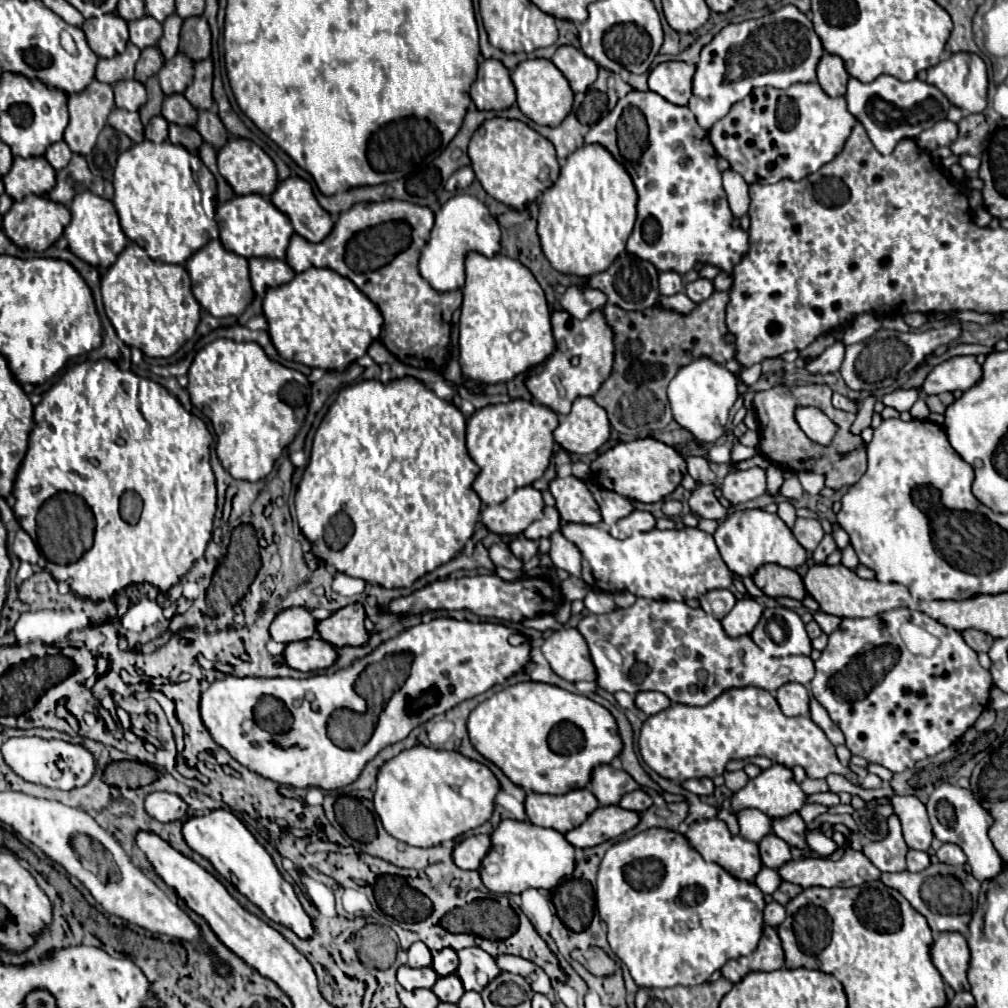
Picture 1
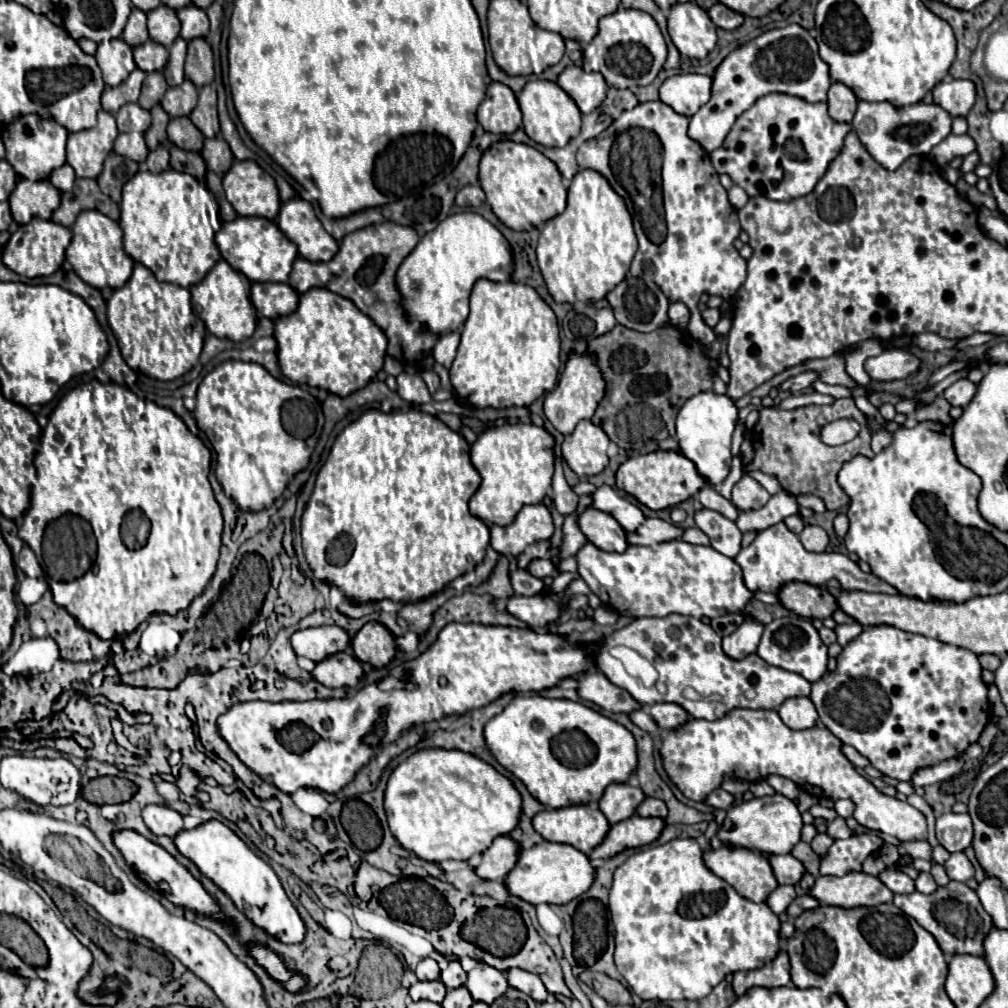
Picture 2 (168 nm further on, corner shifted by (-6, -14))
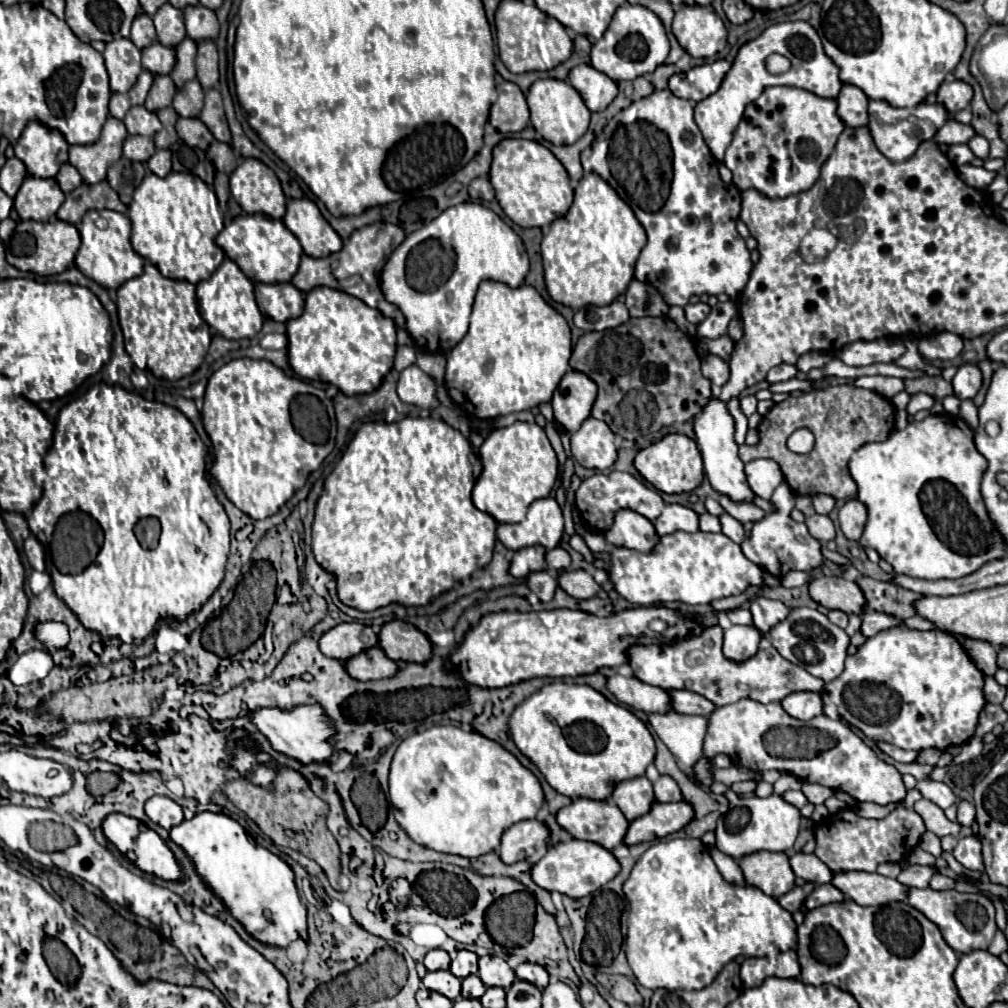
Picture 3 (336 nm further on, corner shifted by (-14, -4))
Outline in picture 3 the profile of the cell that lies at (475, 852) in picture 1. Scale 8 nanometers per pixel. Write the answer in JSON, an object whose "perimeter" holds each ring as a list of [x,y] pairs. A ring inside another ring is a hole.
{"perimeter":[[[541,820],[517,822],[503,834],[499,856],[505,864],[533,858],[549,842],[549,834],[549,828]]]}

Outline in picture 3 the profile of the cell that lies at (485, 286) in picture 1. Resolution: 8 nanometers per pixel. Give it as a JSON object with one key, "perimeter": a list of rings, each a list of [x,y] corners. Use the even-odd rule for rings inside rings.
{"perimeter":[[[485,280],[479,284],[469,332],[449,352],[445,368],[445,388],[451,400],[479,420],[495,420],[499,416],[531,410],[543,402],[549,402],[561,378],[569,369],[571,358],[571,332],[567,320],[551,308],[535,288],[519,286],[509,288],[507,284]]]}

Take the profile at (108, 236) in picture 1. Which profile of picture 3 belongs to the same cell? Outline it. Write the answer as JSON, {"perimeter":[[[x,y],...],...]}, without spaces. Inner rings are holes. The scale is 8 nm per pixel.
{"perimeter":[[[91,210],[85,214],[83,224],[79,228],[81,248],[75,256],[75,266],[91,280],[95,280],[103,288],[119,288],[123,282],[141,276],[145,260],[135,254],[131,248],[131,220],[125,214],[113,210]]]}

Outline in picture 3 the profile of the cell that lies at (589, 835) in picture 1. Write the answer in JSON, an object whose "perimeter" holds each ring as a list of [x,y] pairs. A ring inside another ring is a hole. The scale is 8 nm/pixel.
{"perimeter":[[[685,800],[671,802],[671,804],[655,802],[651,806],[651,812],[647,812],[643,818],[637,818],[635,822],[631,822],[625,844],[631,846],[631,844],[639,844],[639,842],[665,838],[665,836],[675,834],[681,828],[685,828],[693,818],[695,818],[695,810]]]}

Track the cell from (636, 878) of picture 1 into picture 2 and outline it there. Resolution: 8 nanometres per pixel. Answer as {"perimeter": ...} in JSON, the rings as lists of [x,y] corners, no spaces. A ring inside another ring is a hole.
{"perimeter":[[[675,838],[667,844],[651,846],[651,848],[645,848],[641,852],[635,852],[633,856],[629,856],[613,874],[613,884],[609,890],[609,912],[611,912],[611,922],[615,926],[615,966],[641,1000],[655,1000],[655,998],[659,998],[659,1000],[683,1000],[683,998],[699,1000],[699,998],[705,998],[727,974],[733,974],[737,970],[745,972],[745,970],[761,968],[763,964],[771,962],[775,958],[775,954],[779,952],[779,918],[771,912],[771,908],[765,902],[755,904],[743,896],[739,896],[725,880],[717,878],[711,870],[707,870],[701,860],[701,848],[691,838],[687,838],[687,840]]]}

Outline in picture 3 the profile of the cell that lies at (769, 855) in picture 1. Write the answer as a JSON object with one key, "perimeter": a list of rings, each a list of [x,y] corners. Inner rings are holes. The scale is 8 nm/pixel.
{"perimeter":[[[791,852],[791,868],[795,876],[813,882],[817,886],[829,884],[833,878],[833,872],[815,858],[815,854],[803,854],[803,852]]]}

